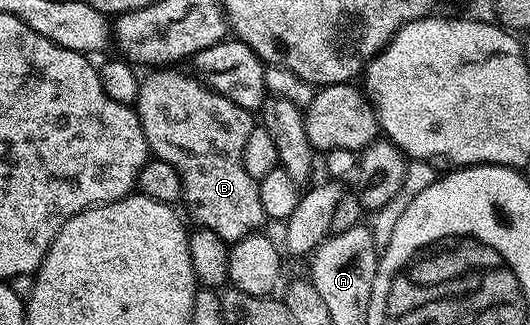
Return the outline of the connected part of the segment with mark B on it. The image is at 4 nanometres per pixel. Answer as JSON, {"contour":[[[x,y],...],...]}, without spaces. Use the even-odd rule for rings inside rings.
{"contour":[[[168,70],[151,72],[139,84],[139,99],[133,109],[143,125],[147,149],[177,168],[183,185],[182,201],[192,202],[196,223],[234,244],[265,222],[259,183],[245,172],[243,163],[245,140],[253,125],[252,111],[208,90],[196,77]]]}

